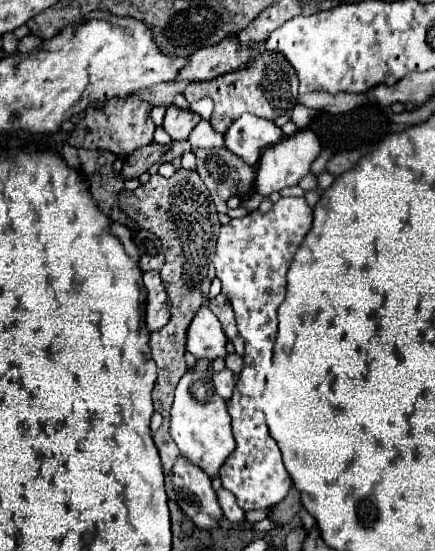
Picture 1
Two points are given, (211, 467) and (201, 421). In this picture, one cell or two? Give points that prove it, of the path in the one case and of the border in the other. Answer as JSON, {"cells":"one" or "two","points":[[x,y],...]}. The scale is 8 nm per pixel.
{"cells":"one","points":[[211,445]]}

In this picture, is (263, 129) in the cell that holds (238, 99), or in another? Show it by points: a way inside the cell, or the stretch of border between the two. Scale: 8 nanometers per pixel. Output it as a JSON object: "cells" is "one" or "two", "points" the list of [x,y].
{"cells":"two","points":[[224,134],[230,128],[230,125],[244,113],[251,113],[274,121]]}

